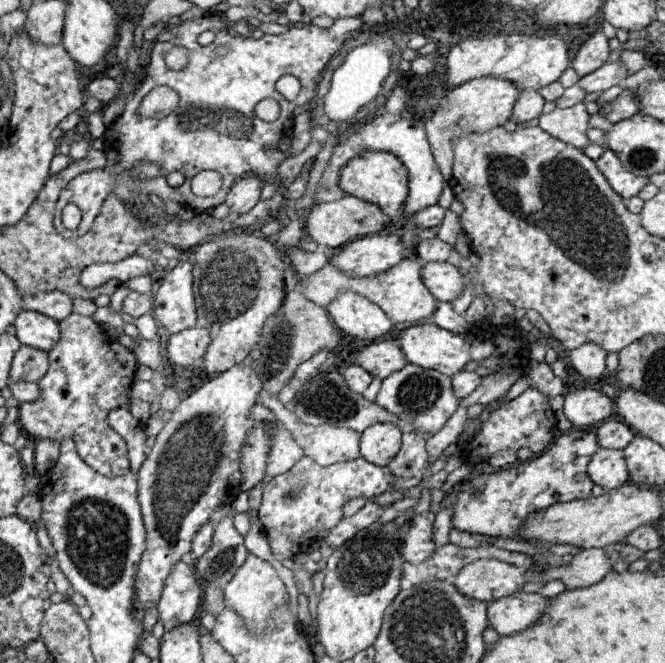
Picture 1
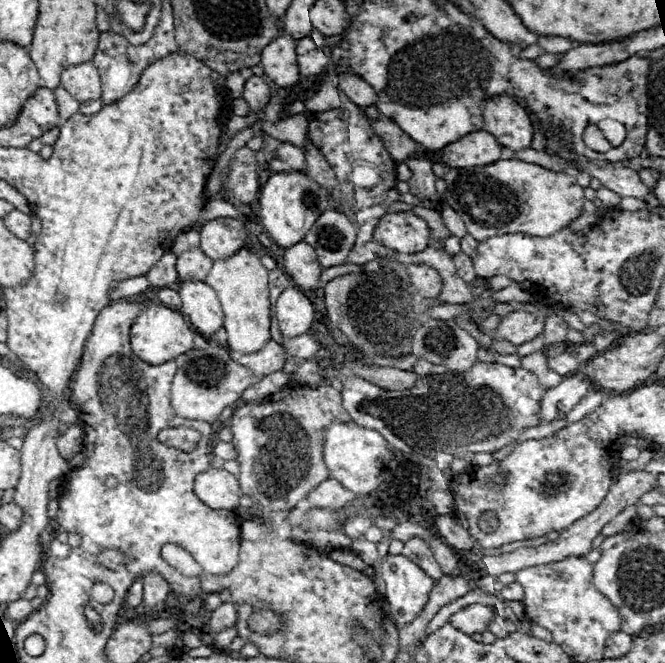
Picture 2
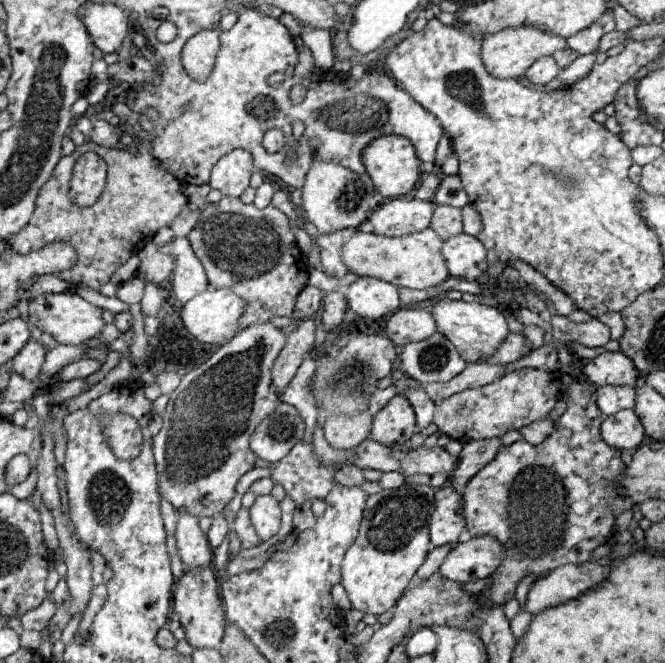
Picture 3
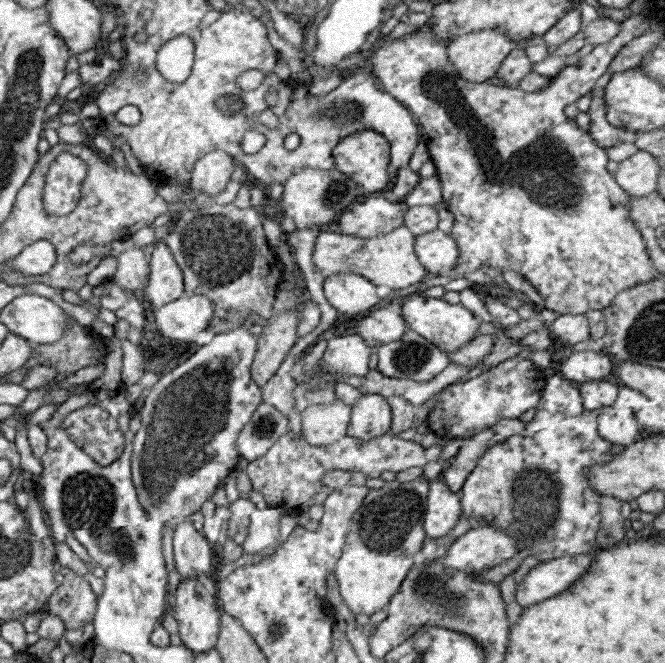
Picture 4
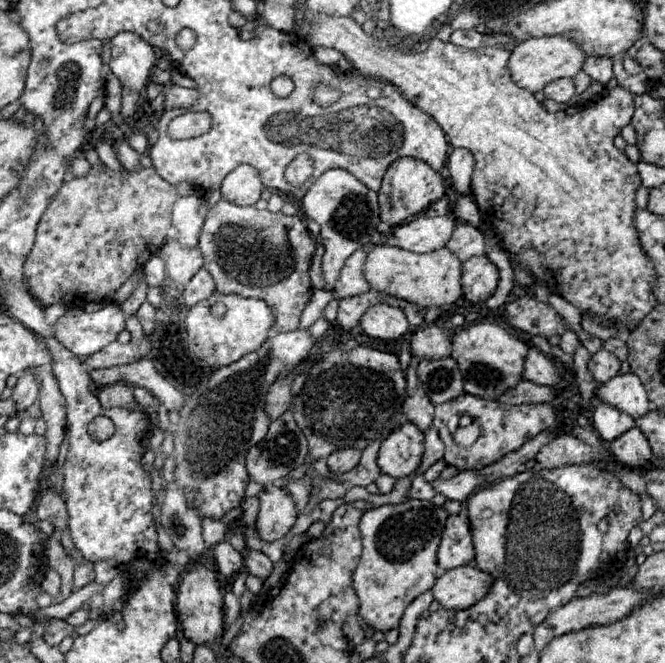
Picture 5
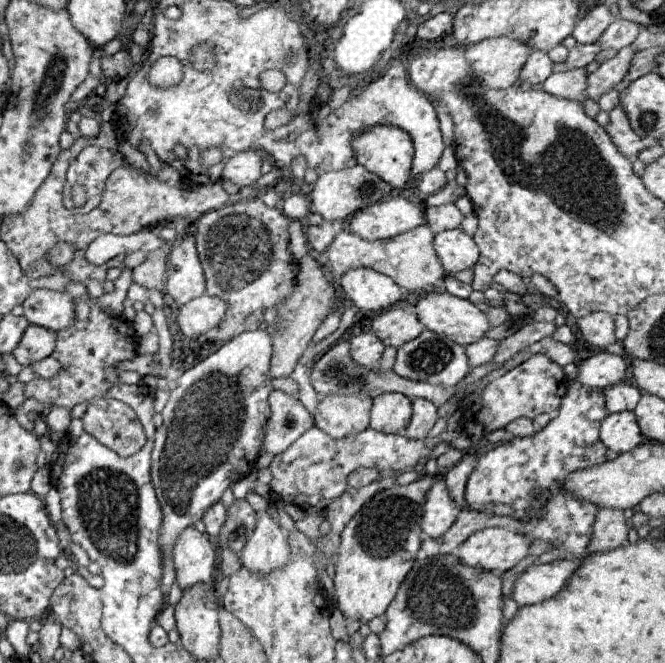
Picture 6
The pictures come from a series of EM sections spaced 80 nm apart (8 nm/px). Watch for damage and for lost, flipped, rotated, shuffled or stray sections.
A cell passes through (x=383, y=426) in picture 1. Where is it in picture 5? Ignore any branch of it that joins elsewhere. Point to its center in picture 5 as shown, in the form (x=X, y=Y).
(x=400, y=455)

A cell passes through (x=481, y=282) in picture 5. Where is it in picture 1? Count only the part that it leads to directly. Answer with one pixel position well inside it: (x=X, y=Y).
(x=446, y=282)

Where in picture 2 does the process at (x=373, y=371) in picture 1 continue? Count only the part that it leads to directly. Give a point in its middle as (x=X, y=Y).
(x=300, y=261)

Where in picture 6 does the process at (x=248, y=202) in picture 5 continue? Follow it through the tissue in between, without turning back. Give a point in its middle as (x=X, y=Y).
(x=244, y=169)

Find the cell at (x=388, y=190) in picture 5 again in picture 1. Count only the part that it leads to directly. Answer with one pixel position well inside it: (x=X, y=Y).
(x=378, y=177)

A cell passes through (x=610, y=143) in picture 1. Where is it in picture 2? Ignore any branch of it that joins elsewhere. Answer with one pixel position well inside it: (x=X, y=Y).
(x=12, y=77)

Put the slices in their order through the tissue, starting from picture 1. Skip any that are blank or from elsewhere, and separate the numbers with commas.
1, 6, 4, 3, 2, 5

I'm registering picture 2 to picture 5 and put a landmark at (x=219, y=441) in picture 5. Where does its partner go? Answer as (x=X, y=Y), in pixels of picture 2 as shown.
(x=460, y=404)

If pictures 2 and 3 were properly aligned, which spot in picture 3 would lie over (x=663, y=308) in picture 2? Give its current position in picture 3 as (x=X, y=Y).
(x=239, y=651)

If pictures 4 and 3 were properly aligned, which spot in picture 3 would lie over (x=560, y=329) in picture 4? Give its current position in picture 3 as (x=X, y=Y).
(x=582, y=331)

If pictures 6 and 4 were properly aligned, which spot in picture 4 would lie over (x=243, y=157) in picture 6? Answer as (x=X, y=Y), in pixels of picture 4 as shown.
(x=219, y=159)

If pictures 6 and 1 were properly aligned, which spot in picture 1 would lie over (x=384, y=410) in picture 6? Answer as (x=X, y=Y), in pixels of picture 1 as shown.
(x=374, y=443)

